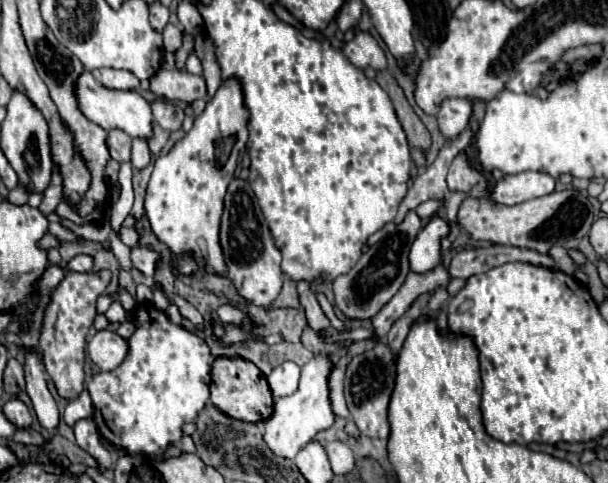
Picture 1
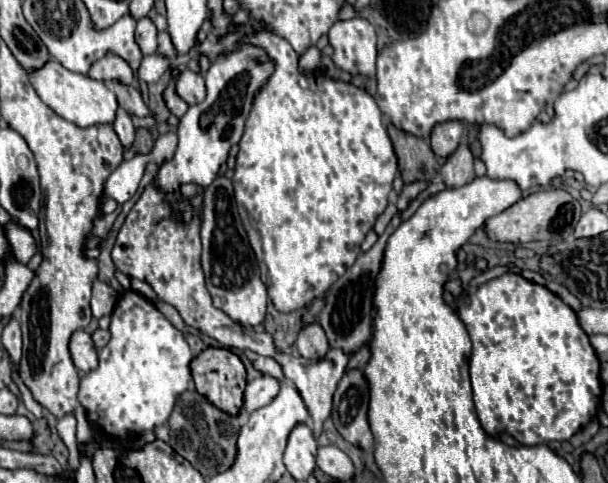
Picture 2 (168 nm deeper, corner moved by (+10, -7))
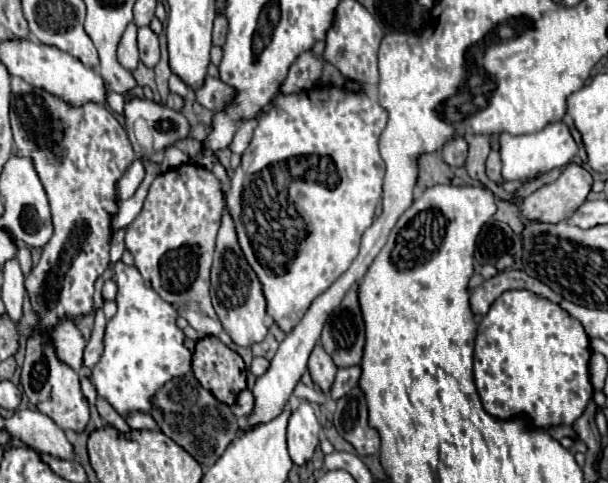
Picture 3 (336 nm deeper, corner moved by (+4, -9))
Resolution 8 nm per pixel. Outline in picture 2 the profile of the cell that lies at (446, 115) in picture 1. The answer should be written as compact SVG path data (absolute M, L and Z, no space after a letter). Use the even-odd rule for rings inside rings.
M445 121L435 125L435 129L431 131L431 147L435 155L447 159L457 149L461 133L463 133L463 125L459 121Z

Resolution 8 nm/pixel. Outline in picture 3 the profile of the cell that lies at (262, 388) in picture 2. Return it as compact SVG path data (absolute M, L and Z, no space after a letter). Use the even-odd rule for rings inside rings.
M245 389L245 391L241 391L239 395L237 395L237 403L231 407L233 411L235 411L235 415L239 417L239 419L249 419L251 417L251 413L253 413L253 409L255 409L255 397L253 397L253 393L249 391L249 389Z

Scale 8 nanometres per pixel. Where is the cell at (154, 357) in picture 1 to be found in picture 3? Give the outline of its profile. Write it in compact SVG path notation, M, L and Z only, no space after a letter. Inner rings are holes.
M119 261L115 265L117 277L117 313L107 321L105 351L91 371L91 383L97 395L111 403L111 407L127 419L131 413L149 413L153 397L171 379L183 377L191 371L191 351L185 347L185 335L177 327L177 311L163 301L153 289L145 287L143 277L135 267Z

